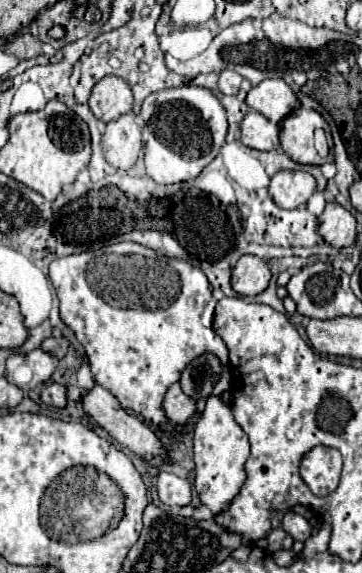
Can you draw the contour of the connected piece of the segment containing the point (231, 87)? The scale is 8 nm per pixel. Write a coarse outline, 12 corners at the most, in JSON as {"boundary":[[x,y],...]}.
{"boundary":[[233,70],[219,74],[219,90],[237,94],[241,76]]}

